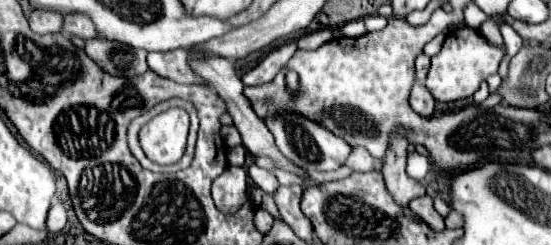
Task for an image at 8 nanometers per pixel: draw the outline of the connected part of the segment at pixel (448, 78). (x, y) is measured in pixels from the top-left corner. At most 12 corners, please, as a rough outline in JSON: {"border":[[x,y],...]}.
{"border":[[451,30],[425,86],[439,102],[473,96],[506,48]]}

